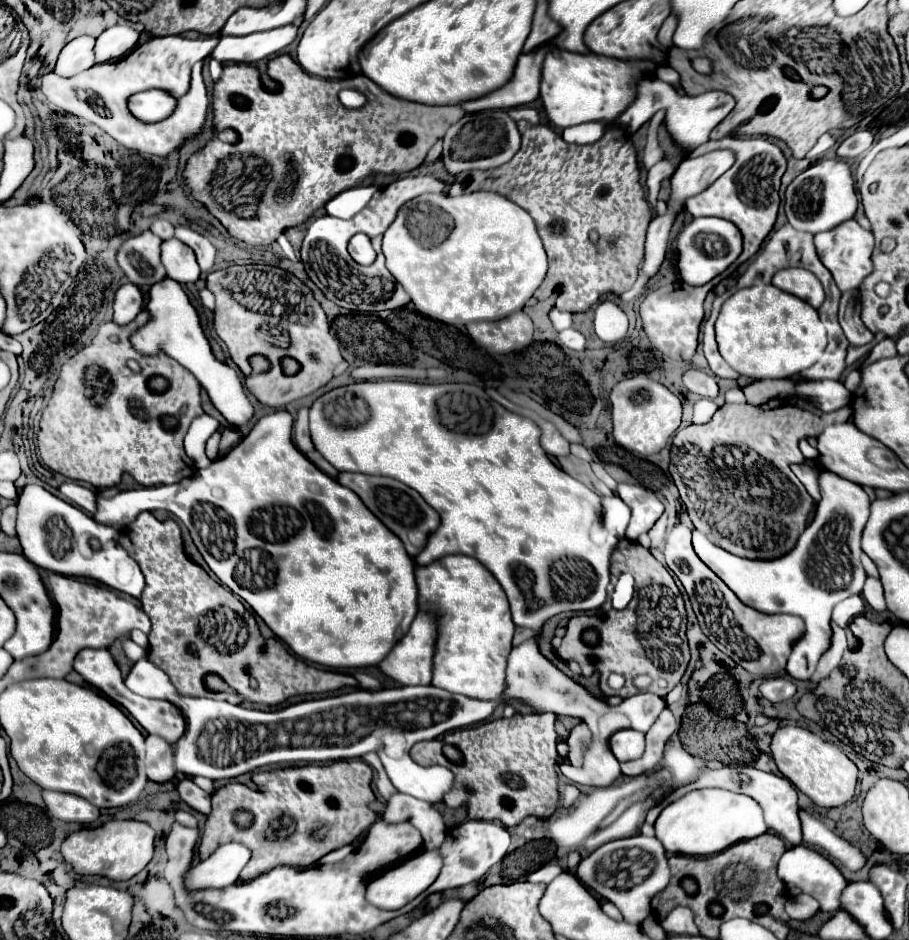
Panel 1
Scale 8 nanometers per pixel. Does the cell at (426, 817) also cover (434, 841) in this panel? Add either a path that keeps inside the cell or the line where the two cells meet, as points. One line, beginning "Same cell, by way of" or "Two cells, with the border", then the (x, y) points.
Same cell, by way of (435, 828)

